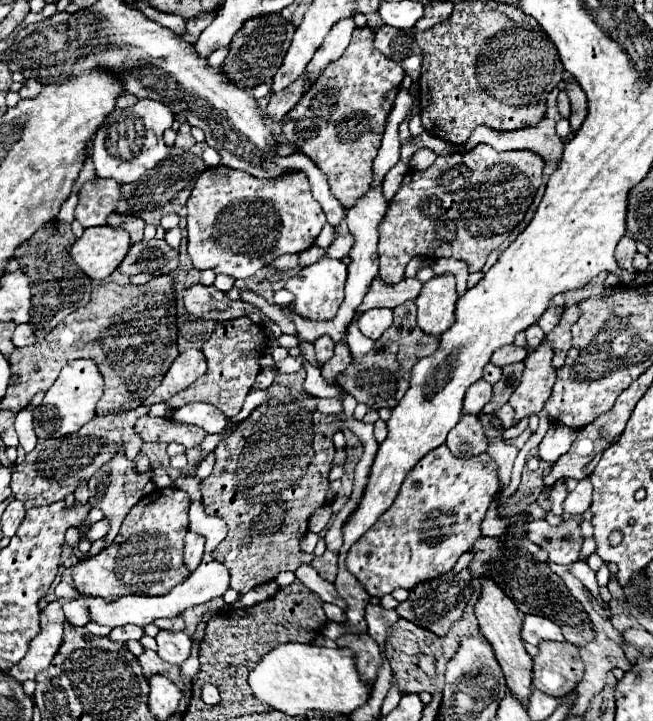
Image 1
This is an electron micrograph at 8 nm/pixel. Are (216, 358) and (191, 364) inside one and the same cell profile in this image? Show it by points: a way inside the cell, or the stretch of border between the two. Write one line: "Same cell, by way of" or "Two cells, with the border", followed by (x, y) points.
Two cells, with the border (167, 403), (173, 396), (194, 384), (195, 380), (198, 380), (207, 372), (207, 359), (202, 349)

